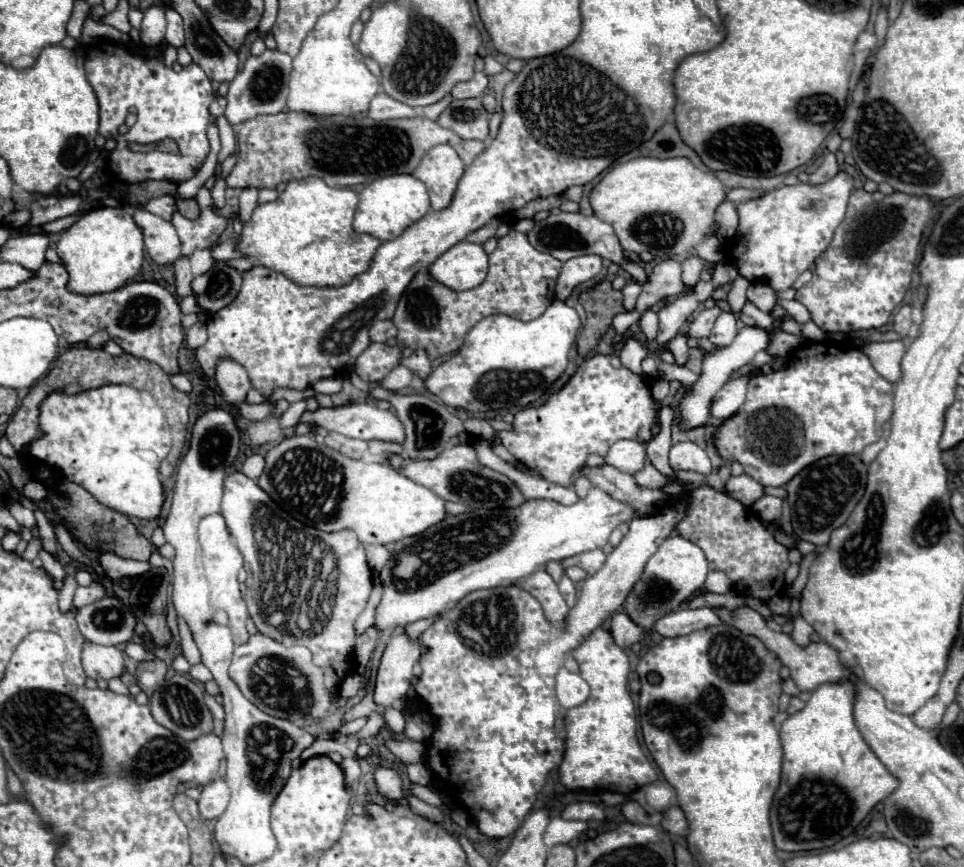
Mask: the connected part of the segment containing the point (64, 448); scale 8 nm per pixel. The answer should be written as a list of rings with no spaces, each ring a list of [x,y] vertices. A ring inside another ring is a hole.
[[[102,385],[100,389],[86,389],[84,393],[74,393],[72,397],[68,397],[68,393],[48,393],[48,397],[40,403],[38,419],[40,433],[44,433],[44,437],[38,437],[32,445],[28,445],[28,449],[24,449],[28,457],[58,467],[68,481],[84,487],[92,493],[92,497],[96,497],[96,501],[116,509],[118,513],[140,519],[156,519],[160,515],[164,495],[158,479],[158,467],[172,447],[172,433],[162,407],[150,393],[140,393],[130,385]]]

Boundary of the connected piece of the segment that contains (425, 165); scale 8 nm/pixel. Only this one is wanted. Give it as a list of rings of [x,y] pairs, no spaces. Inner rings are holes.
[[[436,145],[424,155],[414,177],[426,185],[434,211],[450,205],[464,169],[466,165],[450,145]]]

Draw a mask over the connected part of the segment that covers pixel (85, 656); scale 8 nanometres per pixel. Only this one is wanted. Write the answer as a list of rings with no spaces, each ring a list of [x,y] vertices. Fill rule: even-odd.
[[[86,641],[82,647],[82,667],[92,679],[120,677],[124,671],[124,653],[120,647],[106,647]]]

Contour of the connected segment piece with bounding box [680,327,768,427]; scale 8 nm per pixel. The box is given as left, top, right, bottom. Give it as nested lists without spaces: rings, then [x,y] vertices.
[[[744,327],[728,347],[724,347],[724,349],[712,347],[712,353],[704,359],[700,379],[690,387],[690,391],[686,393],[684,401],[680,403],[682,419],[684,419],[682,425],[684,425],[684,427],[704,425],[704,423],[710,419],[710,409],[708,409],[708,407],[710,407],[710,399],[724,387],[724,383],[730,381],[730,375],[732,375],[734,369],[740,369],[742,365],[750,363],[750,359],[752,359],[758,351],[766,349],[766,345],[768,345],[768,335],[766,335],[762,329],[758,329],[758,327]]]

